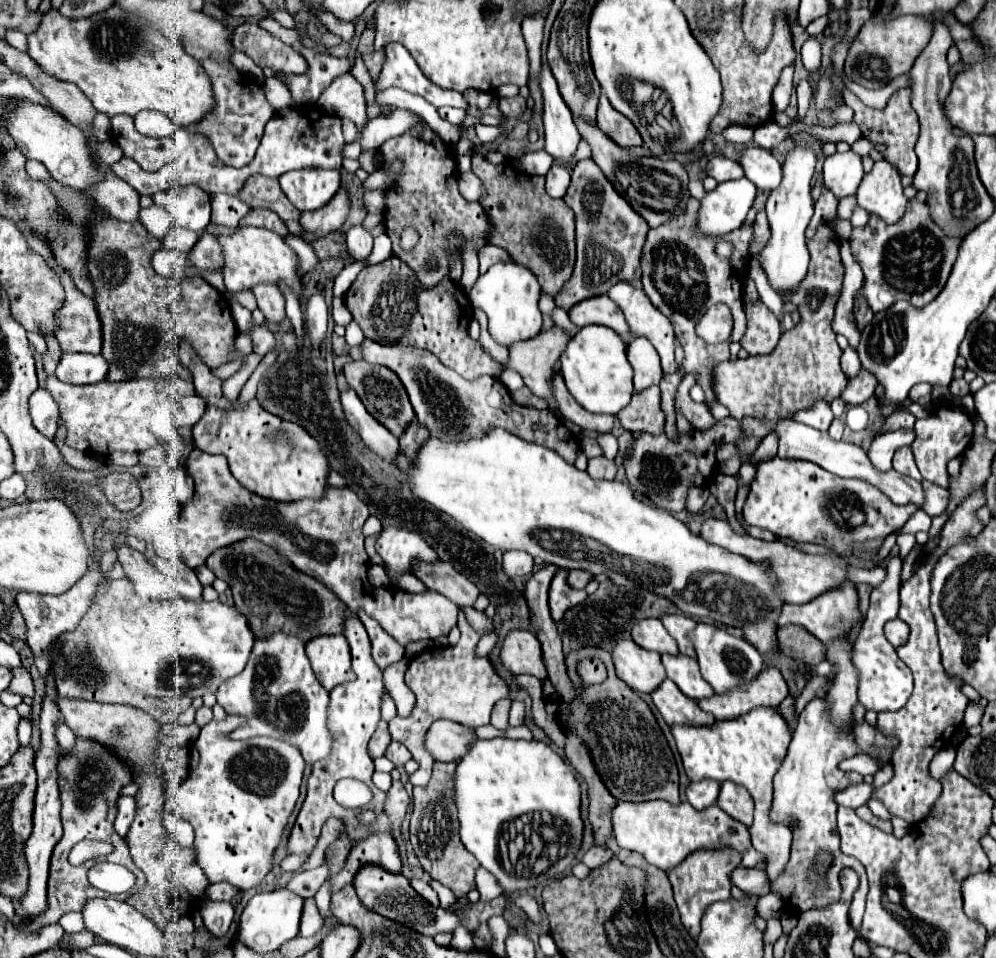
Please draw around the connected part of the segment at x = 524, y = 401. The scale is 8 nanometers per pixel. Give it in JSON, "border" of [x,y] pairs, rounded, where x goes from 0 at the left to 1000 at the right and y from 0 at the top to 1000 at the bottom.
{"border":[[[528,403],[526,405],[522,405],[522,407],[518,407],[518,409],[514,409],[514,415],[520,420],[520,422],[524,422],[524,424],[536,424],[536,426],[550,426],[550,420],[546,420],[544,415],[538,415]]]}

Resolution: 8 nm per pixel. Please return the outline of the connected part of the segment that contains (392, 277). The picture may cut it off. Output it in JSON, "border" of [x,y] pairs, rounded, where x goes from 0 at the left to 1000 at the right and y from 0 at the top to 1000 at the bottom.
{"border":[[[392,267],[378,278],[365,280],[345,307],[345,315],[365,351],[376,357],[428,363],[438,370],[446,382],[456,384],[456,388],[468,397],[476,397],[484,390],[500,395],[504,388],[504,382],[486,367],[482,357],[472,353],[470,338],[474,317],[452,288],[444,290],[436,301],[426,303],[426,299],[418,294],[418,284],[402,269]]]}

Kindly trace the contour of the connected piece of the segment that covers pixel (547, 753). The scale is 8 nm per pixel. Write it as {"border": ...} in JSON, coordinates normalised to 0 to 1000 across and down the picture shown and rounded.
{"border":[[[514,770],[476,772],[472,777],[472,783],[466,787],[456,804],[454,833],[460,846],[464,881],[500,919],[506,935],[546,923],[576,902],[574,897],[565,896],[558,901],[554,900],[552,908],[542,914],[524,912],[522,894],[518,898],[512,898],[512,887],[508,879],[508,875],[522,873],[522,868],[510,868],[522,852],[548,846],[554,852],[564,854],[564,858],[568,860],[574,887],[581,886],[584,882],[586,861],[582,856],[582,818],[574,802],[550,777],[542,772]]]}

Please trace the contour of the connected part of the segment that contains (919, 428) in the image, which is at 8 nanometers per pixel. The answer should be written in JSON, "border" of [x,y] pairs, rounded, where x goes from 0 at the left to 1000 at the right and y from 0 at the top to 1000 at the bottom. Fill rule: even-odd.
{"border":[[[942,424],[936,428],[934,436],[920,438],[918,449],[920,449],[920,459],[916,461],[916,472],[918,472],[918,478],[920,478],[920,484],[922,484],[926,499],[936,503],[936,505],[942,505],[946,509],[952,509],[950,486],[956,478],[964,476],[972,468],[976,453],[978,453],[976,438],[972,436],[972,432],[968,432],[964,428]]]}

